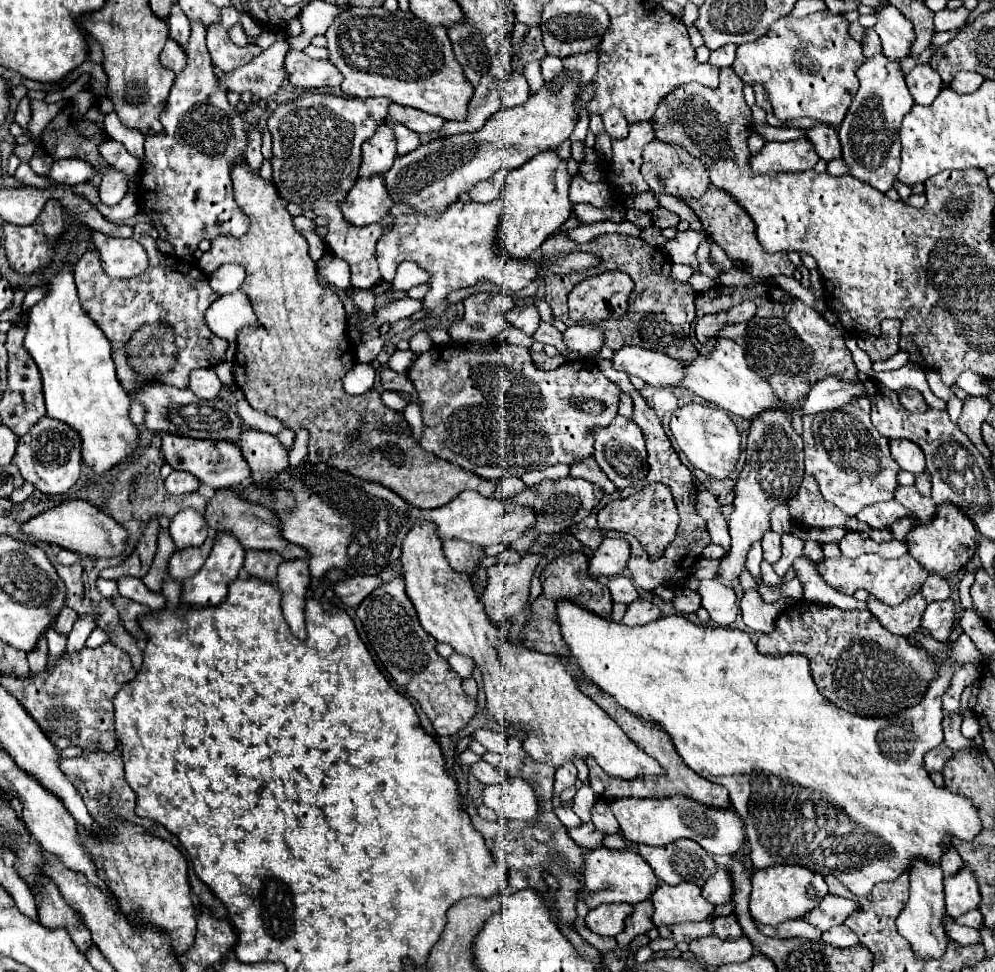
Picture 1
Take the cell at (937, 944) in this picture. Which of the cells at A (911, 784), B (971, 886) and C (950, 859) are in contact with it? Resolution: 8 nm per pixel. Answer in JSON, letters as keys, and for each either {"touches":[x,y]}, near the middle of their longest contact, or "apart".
{"A":{"touches":[925,861]},"B":{"touches":[944,896]},"C":{"touches":[941,870]}}

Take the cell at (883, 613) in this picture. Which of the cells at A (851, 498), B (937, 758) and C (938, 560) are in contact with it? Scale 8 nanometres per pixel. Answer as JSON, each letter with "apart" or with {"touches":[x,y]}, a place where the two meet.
{"A":"apart","B":"apart","C":"apart"}

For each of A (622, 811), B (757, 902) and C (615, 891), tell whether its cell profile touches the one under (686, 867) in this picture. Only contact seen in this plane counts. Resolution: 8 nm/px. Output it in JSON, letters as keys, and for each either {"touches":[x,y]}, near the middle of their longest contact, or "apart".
{"A":{"touches":[676,840]},"B":"apart","C":{"touches":[649,865]}}

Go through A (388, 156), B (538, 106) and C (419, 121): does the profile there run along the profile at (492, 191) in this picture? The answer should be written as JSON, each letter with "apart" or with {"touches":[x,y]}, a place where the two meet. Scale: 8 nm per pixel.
{"A":"apart","B":{"touches":[488,178]},"C":"apart"}

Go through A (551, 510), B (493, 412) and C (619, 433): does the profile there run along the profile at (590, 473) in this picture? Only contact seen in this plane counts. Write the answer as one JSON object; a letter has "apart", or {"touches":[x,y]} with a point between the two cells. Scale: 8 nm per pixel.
{"A":{"touches":[590,481]},"B":{"touches":[582,459]},"C":{"touches":[604,472]}}

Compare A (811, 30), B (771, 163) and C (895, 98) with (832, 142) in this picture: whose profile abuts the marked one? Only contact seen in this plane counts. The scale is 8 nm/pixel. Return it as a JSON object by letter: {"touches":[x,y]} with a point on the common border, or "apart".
{"A":{"touches":[829,124]},"B":{"touches":[813,146]},"C":{"touches":[839,142]}}

